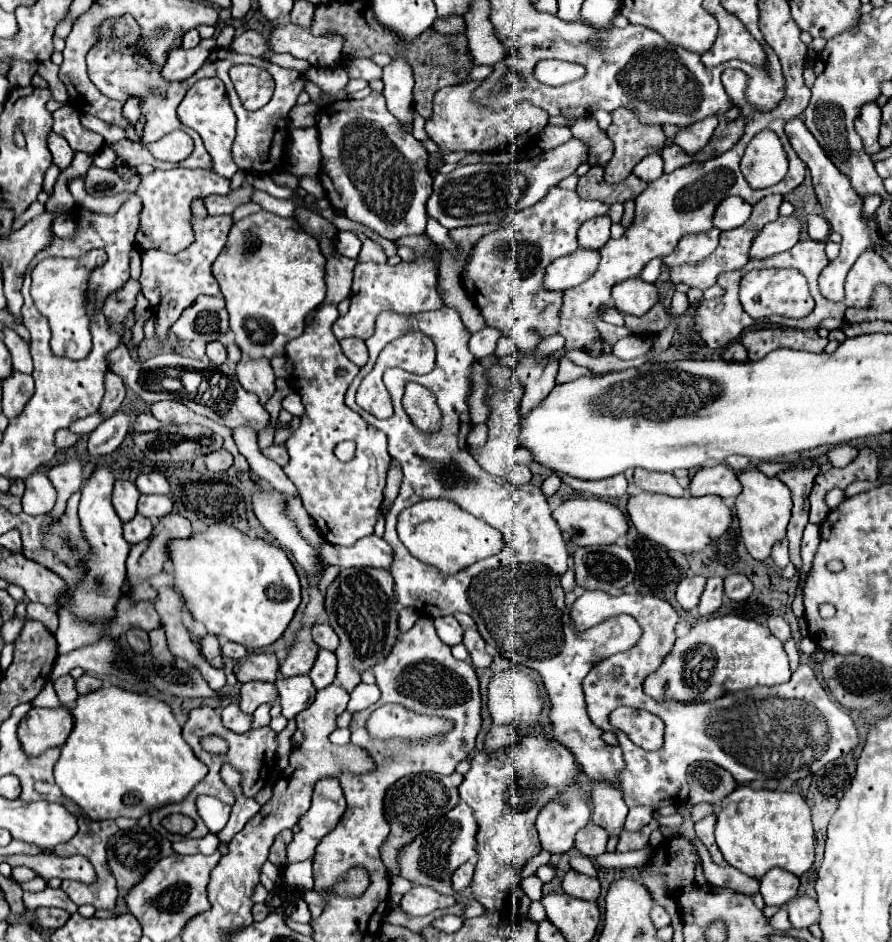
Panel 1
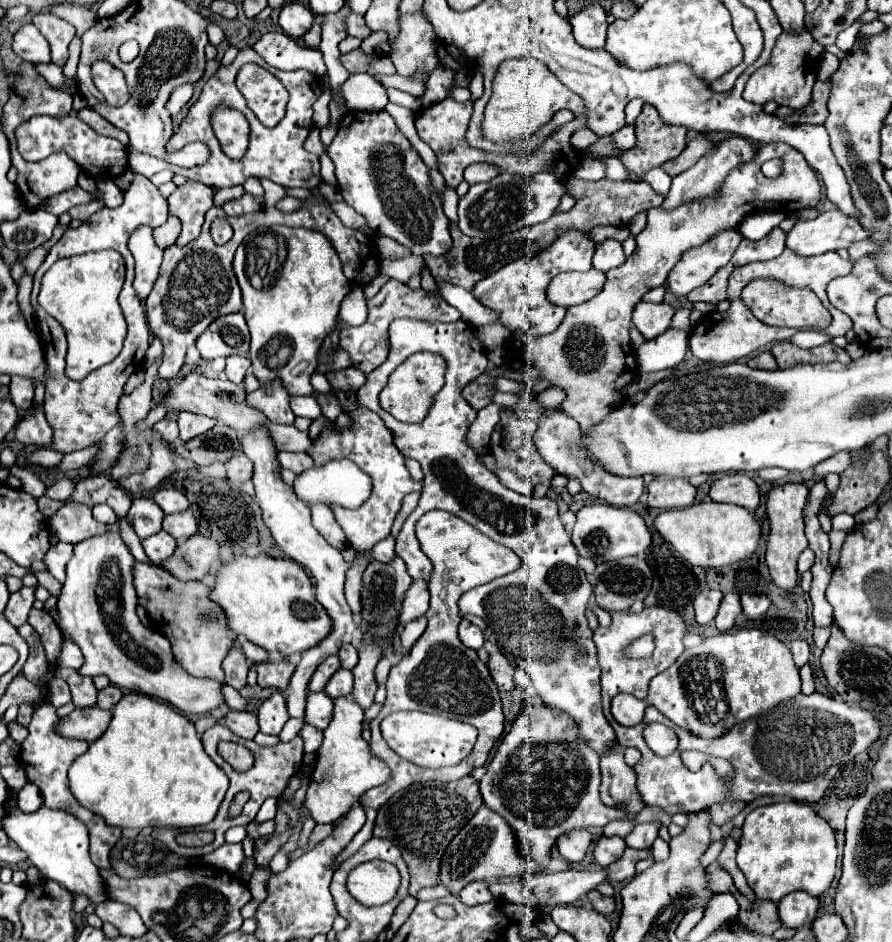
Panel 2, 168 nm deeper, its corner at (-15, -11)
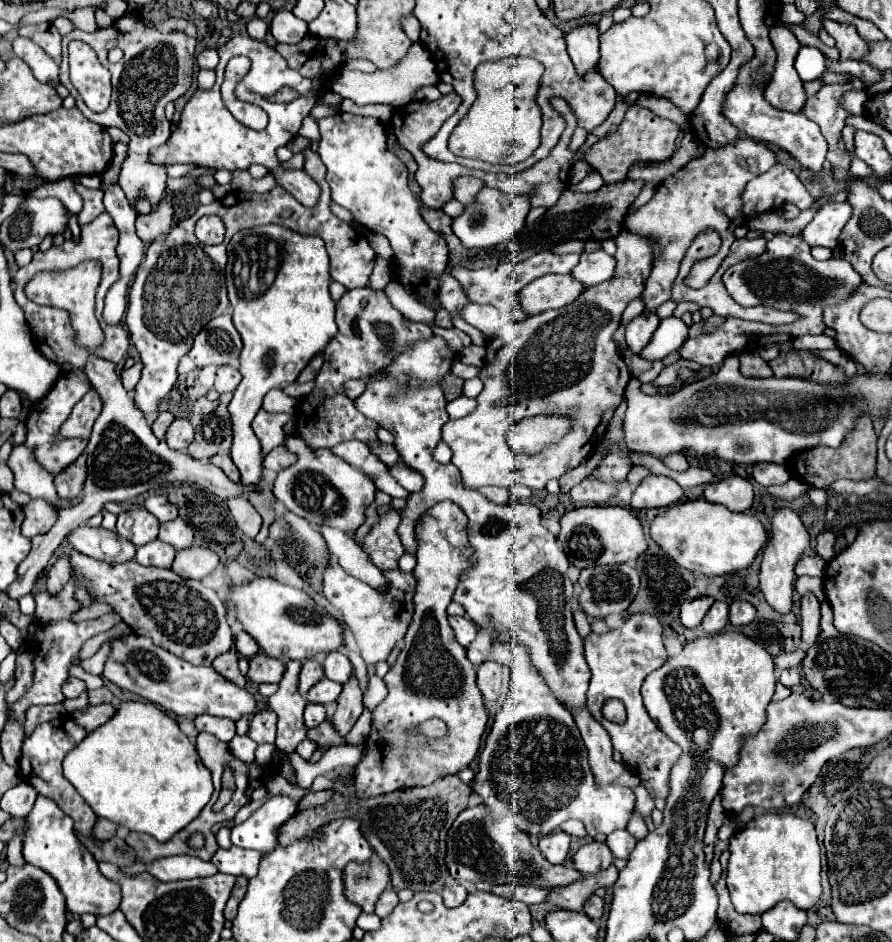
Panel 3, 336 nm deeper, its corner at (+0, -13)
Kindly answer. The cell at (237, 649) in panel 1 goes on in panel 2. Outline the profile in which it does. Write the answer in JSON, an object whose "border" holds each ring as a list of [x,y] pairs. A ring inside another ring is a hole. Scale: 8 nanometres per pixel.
{"border":[[[245,641],[245,643],[243,643],[243,653],[245,653],[245,657],[247,657],[251,663],[263,663],[263,661],[267,661],[267,651],[261,649],[259,645],[251,643],[251,641]]]}

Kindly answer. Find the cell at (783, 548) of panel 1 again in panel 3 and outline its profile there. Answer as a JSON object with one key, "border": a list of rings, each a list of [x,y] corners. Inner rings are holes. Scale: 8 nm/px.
{"border":[[[804,555],[804,559],[800,559],[800,563],[796,563],[796,575],[812,575],[812,577],[822,577],[824,575],[824,567],[826,563],[818,557],[818,555]]]}

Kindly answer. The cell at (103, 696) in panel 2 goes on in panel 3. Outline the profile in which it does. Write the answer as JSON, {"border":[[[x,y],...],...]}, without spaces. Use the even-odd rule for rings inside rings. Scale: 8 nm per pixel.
{"border":[[[100,687],[94,691],[88,691],[90,695],[90,705],[100,705],[100,703],[114,703],[114,695],[108,691],[108,687]]]}

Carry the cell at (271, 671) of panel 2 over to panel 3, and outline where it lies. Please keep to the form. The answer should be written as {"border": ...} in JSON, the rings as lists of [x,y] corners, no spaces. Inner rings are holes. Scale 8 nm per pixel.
{"border":[[[258,653],[254,655],[254,659],[250,659],[250,671],[246,677],[254,683],[278,683],[284,675],[284,669],[284,663],[280,663],[278,659]]]}

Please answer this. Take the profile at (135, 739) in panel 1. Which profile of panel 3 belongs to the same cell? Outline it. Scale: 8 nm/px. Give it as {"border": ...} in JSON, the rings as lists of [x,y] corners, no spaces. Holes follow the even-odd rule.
{"border":[[[118,703],[116,715],[106,725],[90,731],[84,741],[66,755],[62,767],[64,777],[76,787],[80,797],[86,799],[96,817],[128,827],[130,831],[148,833],[158,841],[168,841],[174,833],[178,833],[192,819],[196,819],[212,797],[210,771],[200,761],[196,747],[180,731],[178,723],[152,703]]]}

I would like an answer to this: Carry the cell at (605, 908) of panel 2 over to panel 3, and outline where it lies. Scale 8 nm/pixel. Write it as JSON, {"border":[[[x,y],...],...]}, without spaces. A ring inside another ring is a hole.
{"border":[[[592,895],[592,897],[584,903],[584,913],[586,913],[590,919],[598,921],[598,919],[602,917],[602,913],[604,913],[604,899]]]}

